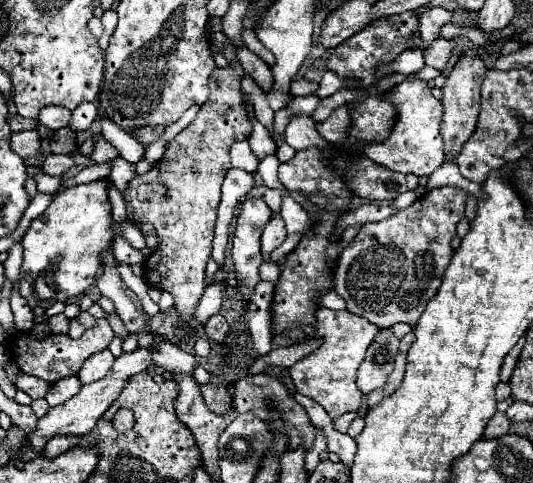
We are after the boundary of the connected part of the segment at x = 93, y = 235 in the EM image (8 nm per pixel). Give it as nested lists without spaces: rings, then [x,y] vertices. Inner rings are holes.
[[[103,180],[67,188],[41,216],[31,222],[23,236],[23,274],[19,278],[19,292],[29,300],[31,308],[51,308],[55,302],[67,302],[93,284],[101,264],[99,252],[105,250],[113,240],[109,224],[111,204],[107,198],[107,184]],[[27,272],[29,278],[25,276]],[[39,280],[51,288],[49,298],[39,298],[35,290]]]

